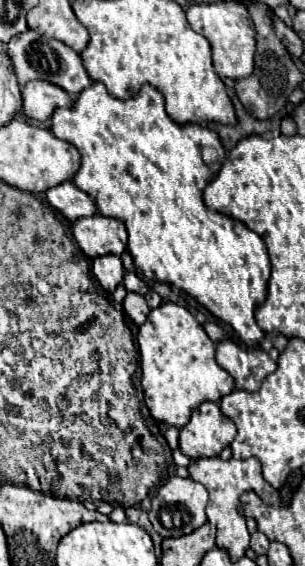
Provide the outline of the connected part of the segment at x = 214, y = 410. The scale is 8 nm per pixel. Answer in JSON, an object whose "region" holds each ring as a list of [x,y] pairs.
{"region":[[[203,402],[179,432],[179,448],[189,458],[219,456],[233,442],[237,428],[215,402]]]}

